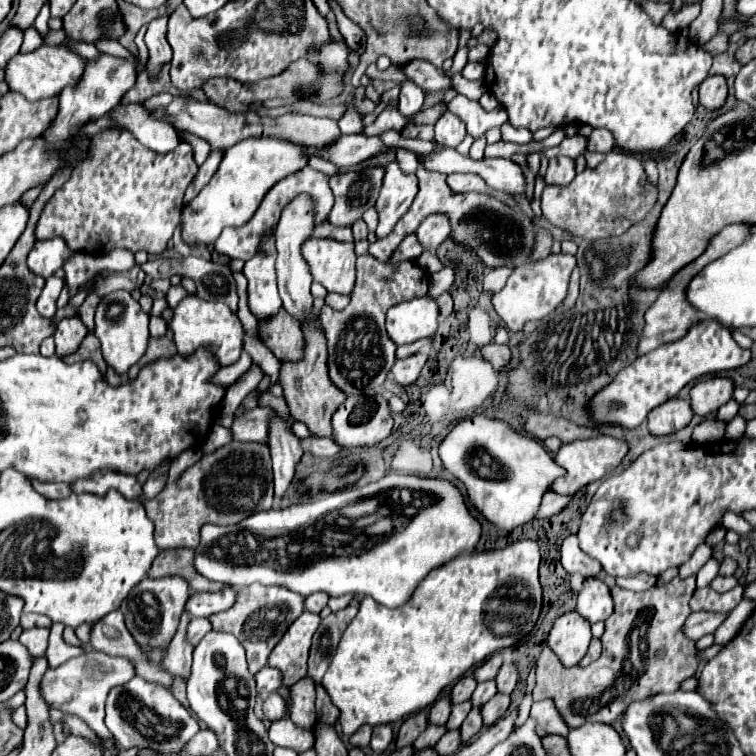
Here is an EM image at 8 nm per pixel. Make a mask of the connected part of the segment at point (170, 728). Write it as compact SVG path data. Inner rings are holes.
M138 677L110 691L106 699L106 727L110 729L114 739L118 739L118 745L122 749L156 747L158 751L180 749L200 729L198 721L186 707L182 707L182 703L172 695L168 687L146 683L146 679Z

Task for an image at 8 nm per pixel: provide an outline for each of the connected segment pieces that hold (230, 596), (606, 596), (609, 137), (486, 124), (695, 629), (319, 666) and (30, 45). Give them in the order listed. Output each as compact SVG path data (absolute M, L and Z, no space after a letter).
M228 587L219 592L199 592L190 595L186 601L186 611L192 617L207 618L212 613L224 611L234 603L234 589Z
M584 579L584 587L578 593L578 605L576 611L586 617L590 623L604 621L612 615L612 595L604 581L596 579Z
M594 129L588 137L588 149L590 151L600 151L600 153L610 153L616 147L614 135L608 129Z
M456 95L450 103L448 103L448 111L452 111L454 115L458 115L466 127L468 127L468 135L482 137L486 129L502 125L506 121L506 111L504 109L494 109L494 111L486 111L478 101L472 101L464 95Z
M698 611L690 613L690 617L684 623L684 635L688 639L700 639L702 635L714 633L716 627L726 619L724 613L710 613L710 611Z
M350 603L348 607L336 613L330 613L326 619L320 621L320 627L312 639L312 649L310 649L310 659L308 659L308 675L316 683L326 673L326 667L330 667L330 659L334 657L340 637L344 629L348 627L348 623L356 617L356 613L358 613L358 603Z
M28 27L26 31L24 31L24 43L22 43L22 47L20 47L20 51L22 53L28 53L28 51L34 51L38 45L42 45L44 43L44 39L42 39L42 35L38 33L38 29L36 27Z

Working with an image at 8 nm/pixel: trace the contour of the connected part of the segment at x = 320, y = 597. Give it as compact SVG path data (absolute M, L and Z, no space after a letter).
M314 593L314 595L306 597L306 601L304 601L306 609L312 611L312 613L320 613L326 607L326 603L328 603L328 595L326 593Z

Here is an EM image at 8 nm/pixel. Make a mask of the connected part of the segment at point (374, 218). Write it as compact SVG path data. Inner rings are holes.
M372 207L372 209L368 209L366 213L364 213L364 217L362 217L364 221L366 221L366 225L368 225L368 231L370 231L370 235L368 235L368 241L372 243L376 237L374 237L374 231L376 231L376 225L378 225L378 211Z

